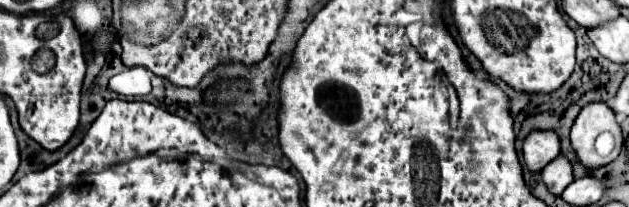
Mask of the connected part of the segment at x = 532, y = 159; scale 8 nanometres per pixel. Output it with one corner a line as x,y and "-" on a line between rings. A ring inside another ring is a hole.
531,132
523,144
525,166
533,172
543,170
553,158
561,154
561,142
557,132

